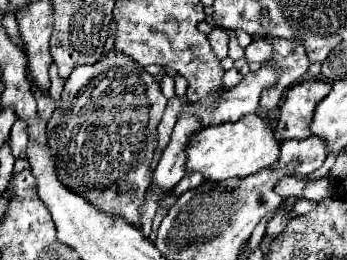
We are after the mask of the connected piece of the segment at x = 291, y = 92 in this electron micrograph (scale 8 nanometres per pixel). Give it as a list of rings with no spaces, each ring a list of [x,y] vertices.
[[[303,80],[287,90],[277,122],[277,136],[281,140],[303,140],[309,136],[309,124],[313,120],[315,106],[329,94],[331,84],[323,80]]]

